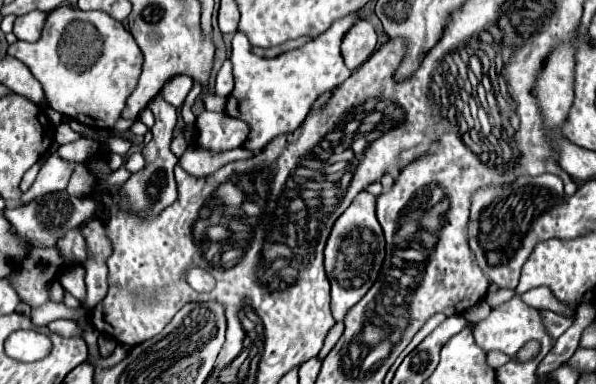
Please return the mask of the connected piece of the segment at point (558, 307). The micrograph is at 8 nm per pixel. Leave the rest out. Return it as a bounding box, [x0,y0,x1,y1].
[523,286,575,316]

